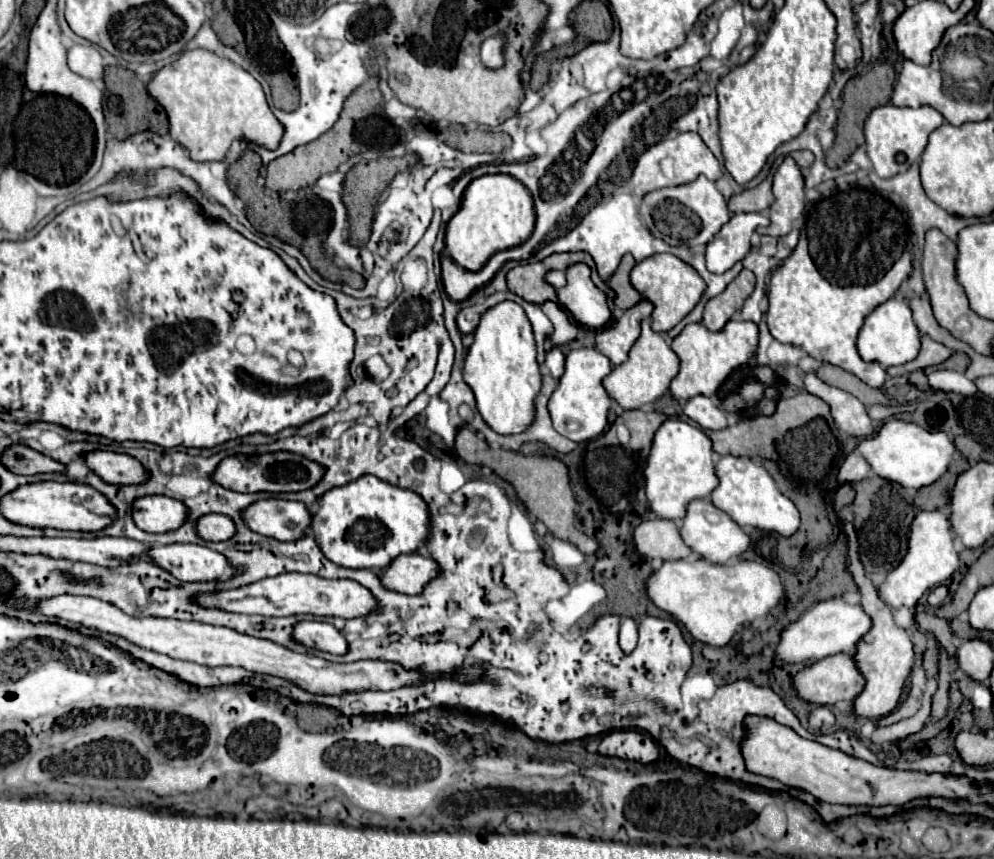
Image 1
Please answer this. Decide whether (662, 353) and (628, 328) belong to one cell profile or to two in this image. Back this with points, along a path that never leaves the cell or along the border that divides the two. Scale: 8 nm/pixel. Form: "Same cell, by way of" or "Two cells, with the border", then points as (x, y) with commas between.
Two cells, with the border (613, 367), (621, 365), (621, 363), (628, 359), (631, 347), (633, 347), (641, 334), (640, 324), (643, 322), (643, 319), (650, 318)

